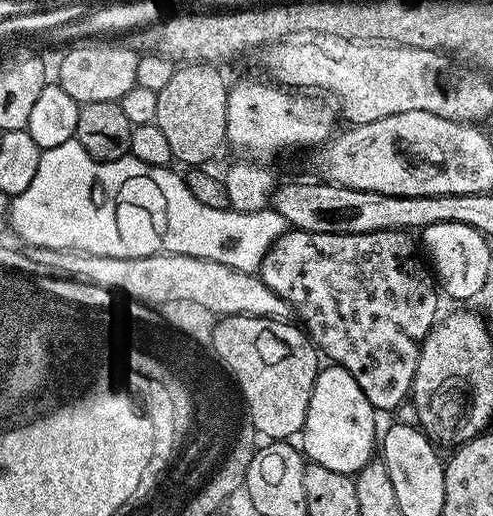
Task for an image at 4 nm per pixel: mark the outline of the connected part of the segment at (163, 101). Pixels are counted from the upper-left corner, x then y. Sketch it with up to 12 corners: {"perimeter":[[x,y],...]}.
{"perimeter":[[182,64],[157,97],[173,159],[204,166],[226,144],[229,85]]}

